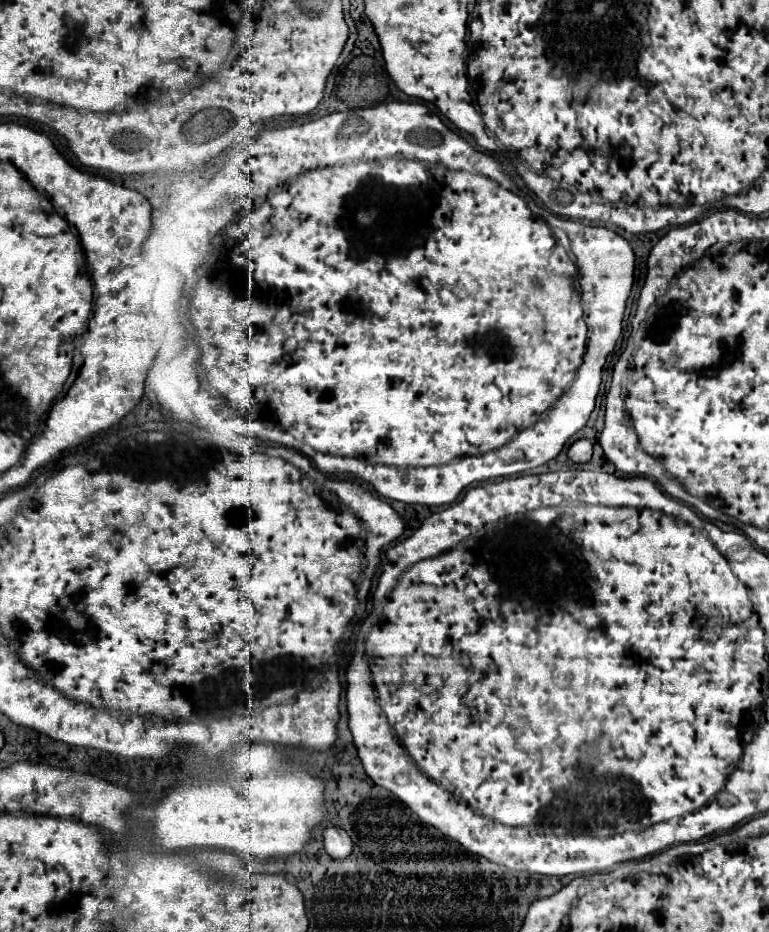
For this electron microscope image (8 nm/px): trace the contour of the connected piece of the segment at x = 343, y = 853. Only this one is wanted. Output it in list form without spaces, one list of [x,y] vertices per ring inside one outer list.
[[[327,826],[327,828],[323,828],[323,848],[329,856],[341,860],[341,858],[347,858],[351,854],[353,844],[343,828]]]

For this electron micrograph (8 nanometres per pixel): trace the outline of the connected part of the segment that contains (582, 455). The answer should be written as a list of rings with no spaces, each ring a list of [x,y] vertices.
[[[585,438],[575,440],[575,442],[569,446],[569,450],[567,450],[569,460],[575,462],[575,464],[585,464],[585,462],[589,462],[589,460],[591,460],[591,454],[593,454],[593,444],[591,444],[589,440],[585,440]]]

